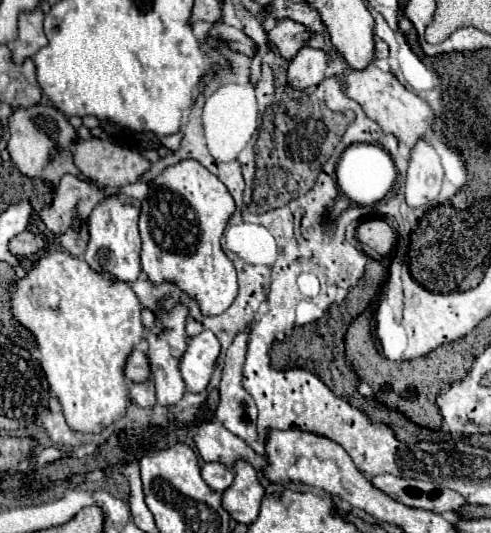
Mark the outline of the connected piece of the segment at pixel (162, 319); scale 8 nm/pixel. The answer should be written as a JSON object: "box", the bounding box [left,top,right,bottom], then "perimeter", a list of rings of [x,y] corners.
{"box":[146,304,188,406],"perimeter":[[[176,304],[172,310],[158,312],[156,320],[154,320],[154,328],[146,336],[146,340],[150,344],[148,358],[150,358],[152,378],[156,382],[156,398],[158,398],[158,404],[162,404],[162,406],[178,404],[186,392],[186,384],[182,382],[182,376],[180,376],[180,360],[186,350],[186,334],[184,334],[186,314],[188,314],[188,310],[182,304]]]}

